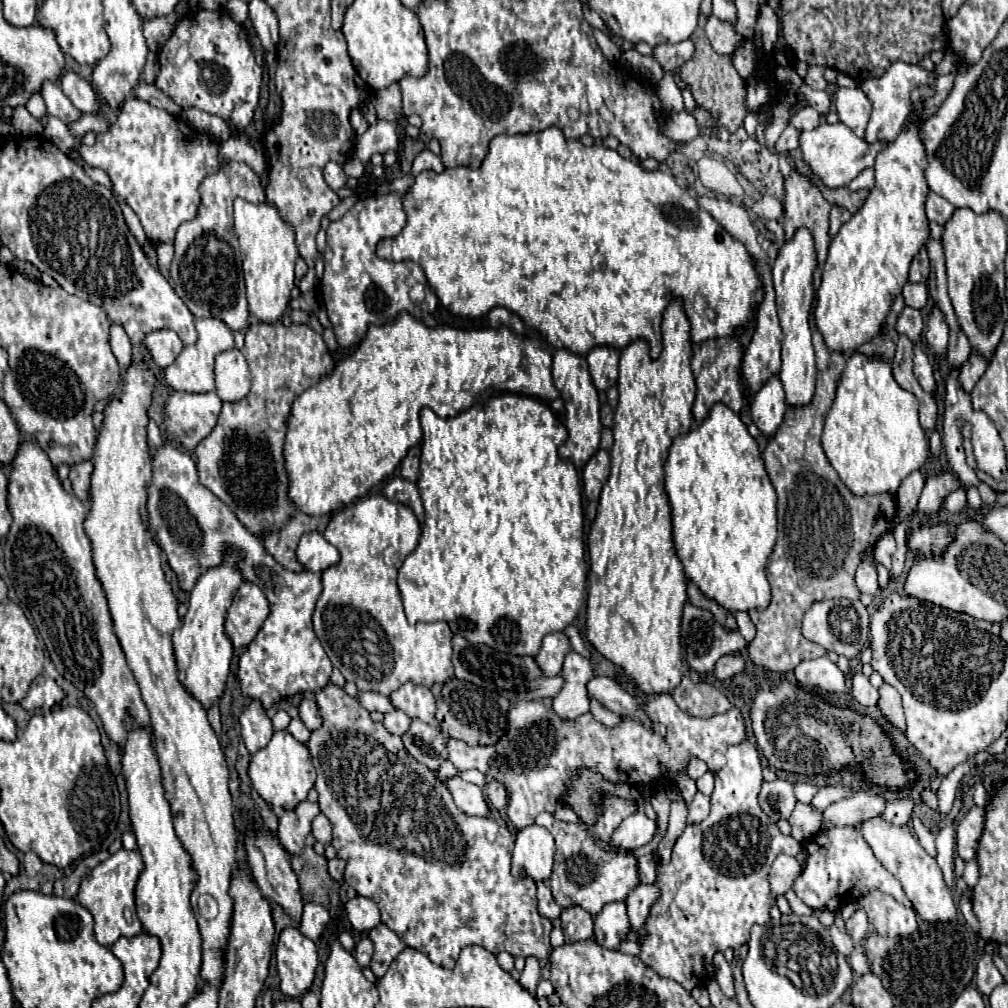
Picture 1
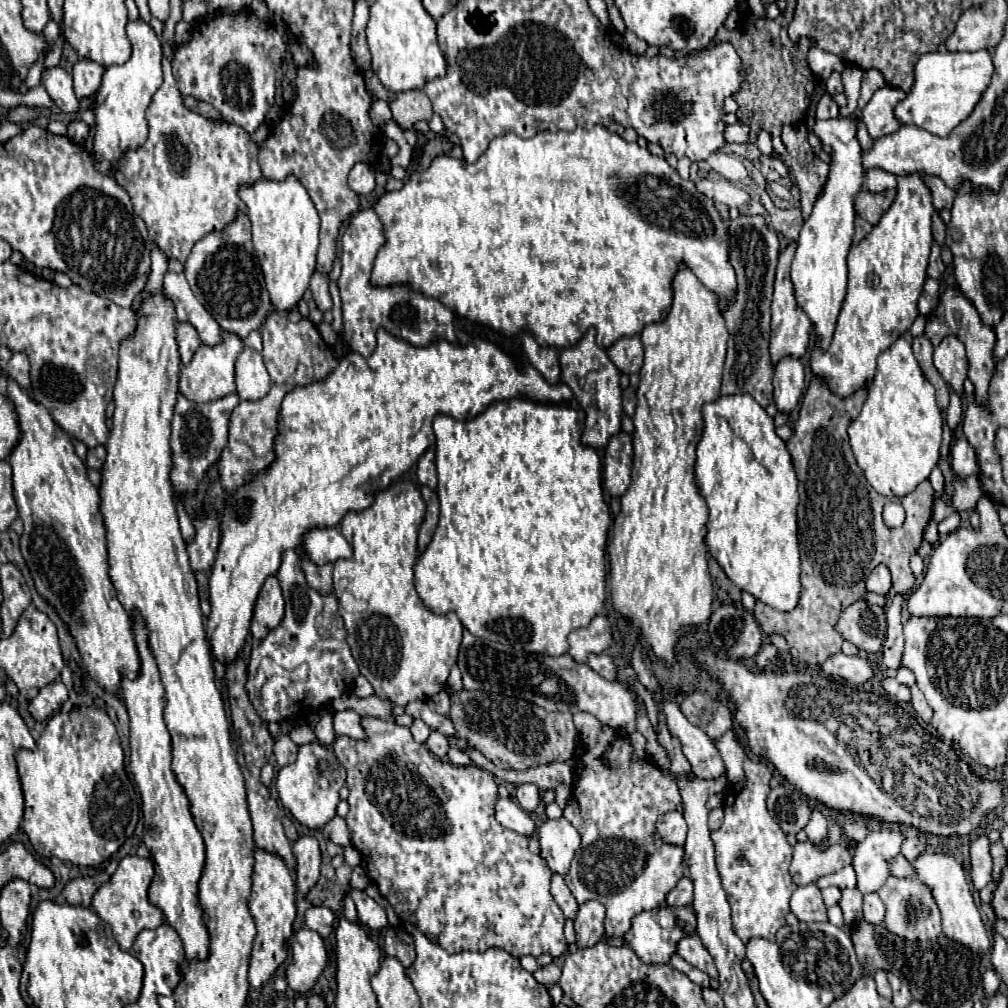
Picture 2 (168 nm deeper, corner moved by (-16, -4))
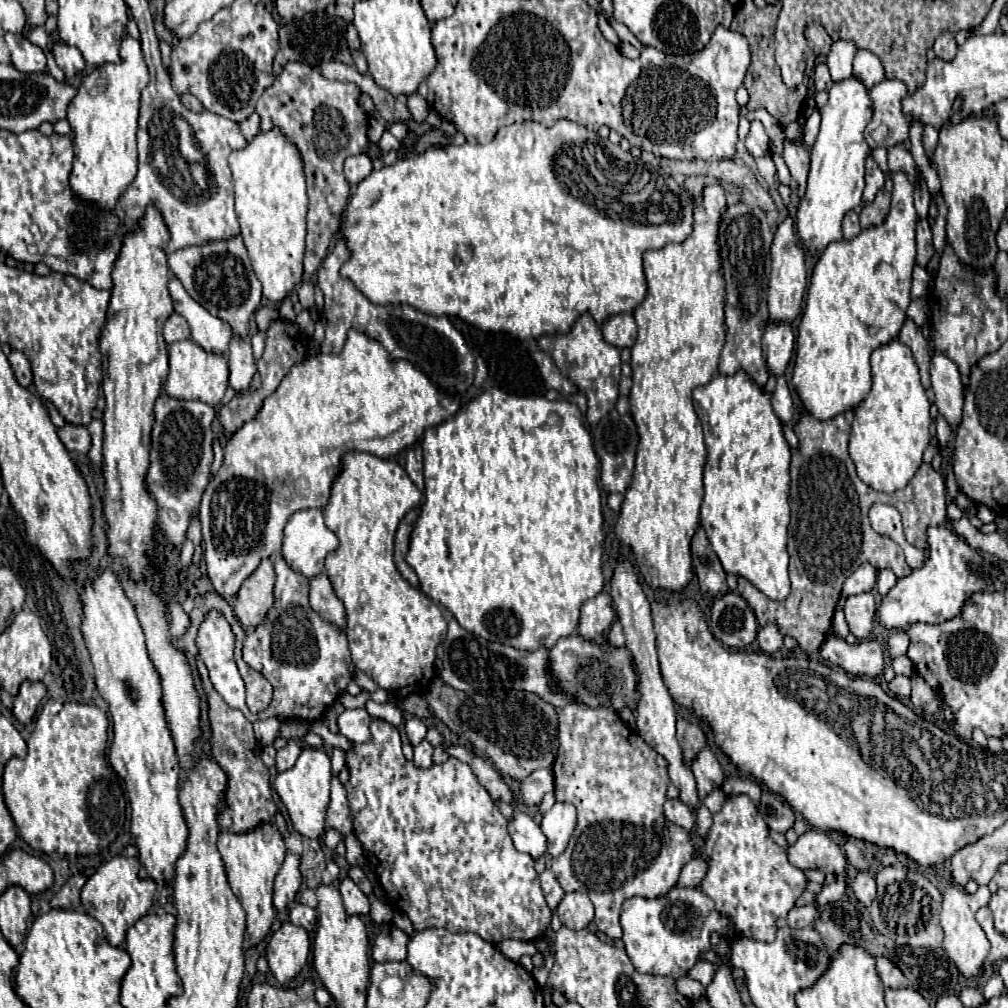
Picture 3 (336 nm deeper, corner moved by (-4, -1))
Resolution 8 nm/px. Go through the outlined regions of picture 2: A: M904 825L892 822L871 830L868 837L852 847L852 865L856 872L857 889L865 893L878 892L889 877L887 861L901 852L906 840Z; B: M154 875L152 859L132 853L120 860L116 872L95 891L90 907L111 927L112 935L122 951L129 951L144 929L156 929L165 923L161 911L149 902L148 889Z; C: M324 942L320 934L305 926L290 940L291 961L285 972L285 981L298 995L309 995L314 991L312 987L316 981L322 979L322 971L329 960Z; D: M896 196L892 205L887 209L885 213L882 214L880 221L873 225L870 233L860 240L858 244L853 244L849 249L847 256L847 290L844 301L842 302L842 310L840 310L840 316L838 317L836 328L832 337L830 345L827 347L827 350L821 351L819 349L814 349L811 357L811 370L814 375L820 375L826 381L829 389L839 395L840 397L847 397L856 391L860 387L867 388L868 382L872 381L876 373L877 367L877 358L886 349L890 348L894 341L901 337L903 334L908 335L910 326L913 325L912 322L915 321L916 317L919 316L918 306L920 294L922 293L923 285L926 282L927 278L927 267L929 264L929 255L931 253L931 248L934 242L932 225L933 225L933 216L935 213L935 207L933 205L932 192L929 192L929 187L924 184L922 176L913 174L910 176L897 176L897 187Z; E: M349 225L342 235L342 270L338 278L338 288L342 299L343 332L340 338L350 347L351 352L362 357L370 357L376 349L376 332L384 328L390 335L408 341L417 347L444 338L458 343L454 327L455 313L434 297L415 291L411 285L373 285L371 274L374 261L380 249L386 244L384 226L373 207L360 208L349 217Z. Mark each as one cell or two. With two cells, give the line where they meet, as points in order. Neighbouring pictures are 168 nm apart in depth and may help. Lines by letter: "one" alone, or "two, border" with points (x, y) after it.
A: one
B: one
C: one
D: one
E: one

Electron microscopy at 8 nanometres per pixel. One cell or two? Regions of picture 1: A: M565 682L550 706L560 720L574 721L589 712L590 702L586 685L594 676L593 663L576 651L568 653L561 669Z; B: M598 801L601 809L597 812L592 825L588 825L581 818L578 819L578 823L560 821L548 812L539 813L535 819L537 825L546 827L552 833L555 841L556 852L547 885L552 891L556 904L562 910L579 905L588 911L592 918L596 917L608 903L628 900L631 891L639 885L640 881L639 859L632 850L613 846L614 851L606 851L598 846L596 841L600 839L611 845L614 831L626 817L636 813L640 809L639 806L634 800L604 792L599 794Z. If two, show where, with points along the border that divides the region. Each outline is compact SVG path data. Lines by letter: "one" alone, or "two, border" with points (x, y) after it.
A: one
B: one

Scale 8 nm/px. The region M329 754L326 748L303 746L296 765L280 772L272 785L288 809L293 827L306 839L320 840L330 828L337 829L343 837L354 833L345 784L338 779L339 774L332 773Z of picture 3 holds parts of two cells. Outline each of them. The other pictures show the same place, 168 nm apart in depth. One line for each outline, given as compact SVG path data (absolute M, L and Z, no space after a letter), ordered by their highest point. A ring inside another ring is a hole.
M303 746L296 765L280 772L273 782L272 789L284 803L296 831L306 839L319 839L325 835L325 813L331 799L332 769L330 752L326 748Z
M332 774L331 799L325 813L325 829L337 829L343 837L354 833L345 784Z

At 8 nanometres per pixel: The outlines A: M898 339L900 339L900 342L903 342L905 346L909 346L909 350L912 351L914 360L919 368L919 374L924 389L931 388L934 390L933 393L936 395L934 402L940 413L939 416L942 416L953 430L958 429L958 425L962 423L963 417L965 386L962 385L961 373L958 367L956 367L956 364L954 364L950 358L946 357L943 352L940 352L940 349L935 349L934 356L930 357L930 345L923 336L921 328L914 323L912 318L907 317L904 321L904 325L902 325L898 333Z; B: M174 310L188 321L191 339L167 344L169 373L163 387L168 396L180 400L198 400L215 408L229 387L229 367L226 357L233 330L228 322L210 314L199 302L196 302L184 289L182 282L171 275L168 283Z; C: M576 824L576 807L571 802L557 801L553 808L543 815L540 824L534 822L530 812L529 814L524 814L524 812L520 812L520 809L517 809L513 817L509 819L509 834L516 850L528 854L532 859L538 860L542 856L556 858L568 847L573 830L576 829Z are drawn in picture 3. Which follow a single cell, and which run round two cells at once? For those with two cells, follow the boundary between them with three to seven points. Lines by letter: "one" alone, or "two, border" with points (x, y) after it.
A: two, border (931, 357), (928, 367), (931, 387)
B: two, border (191, 339), (208, 351), (225, 355)
C: two, border (539, 824), (539, 828), (547, 839), (547, 856)

